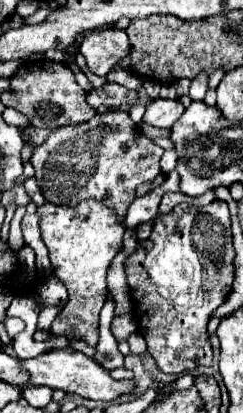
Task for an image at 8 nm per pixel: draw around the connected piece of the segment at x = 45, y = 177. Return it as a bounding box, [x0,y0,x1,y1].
[31,111,163,215]

